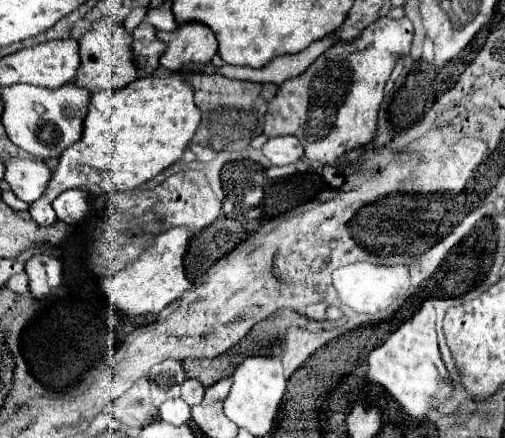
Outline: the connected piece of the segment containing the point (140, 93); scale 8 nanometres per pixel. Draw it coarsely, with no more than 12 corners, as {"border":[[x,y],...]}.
{"border":[[182,75],[92,93],[38,225],[66,189],[140,187],[182,159],[200,125]]}

